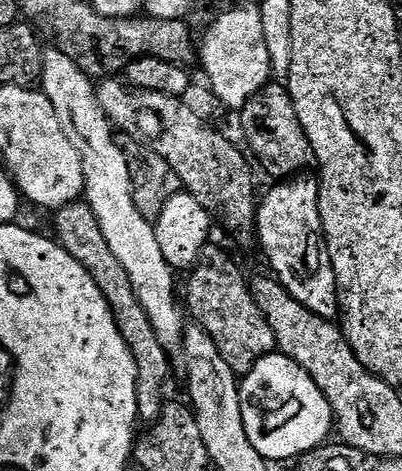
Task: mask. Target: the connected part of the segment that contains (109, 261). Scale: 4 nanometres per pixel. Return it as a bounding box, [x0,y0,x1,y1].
[52,201,170,424]

